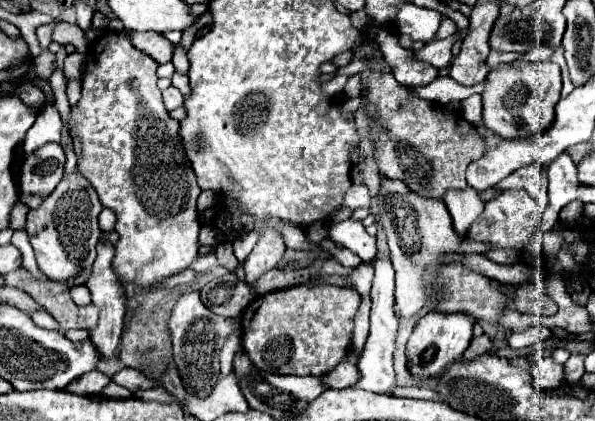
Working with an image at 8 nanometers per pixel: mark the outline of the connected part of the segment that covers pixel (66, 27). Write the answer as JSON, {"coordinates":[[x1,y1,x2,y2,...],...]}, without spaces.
{"coordinates":[[58,22,52,30,52,40,58,44,74,44,74,48,82,54,88,50,88,40,84,38,82,30,78,30,76,24]]}

